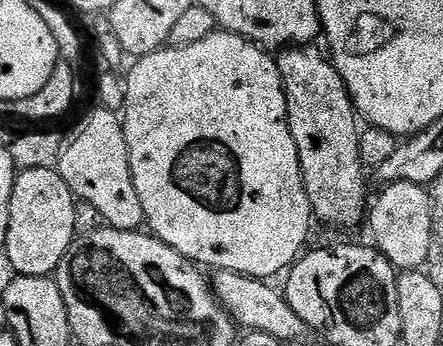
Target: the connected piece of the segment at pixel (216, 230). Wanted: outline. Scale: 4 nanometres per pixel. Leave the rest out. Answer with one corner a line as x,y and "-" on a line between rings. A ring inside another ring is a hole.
218,31
207,35
207,39
199,43
191,43
191,47
166,47
155,53
148,53
134,65
137,66
130,71
129,79
127,77
124,82
126,105
123,110
123,124
135,191
139,195
139,203
143,203
145,219
152,236
179,251
188,261
201,267
210,265
210,270
213,271
226,269
232,273
262,279
273,279
276,273
284,274
302,256
306,248
305,240
309,237
309,228
315,225
315,218
303,183
299,151
295,147
295,139
291,139
285,88
276,60
262,46
253,44
246,37

